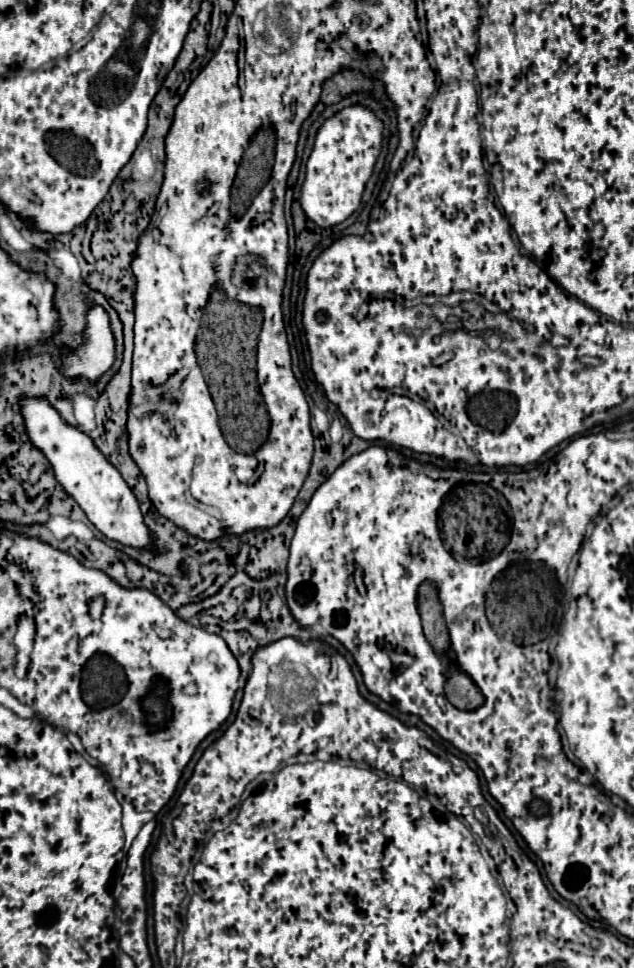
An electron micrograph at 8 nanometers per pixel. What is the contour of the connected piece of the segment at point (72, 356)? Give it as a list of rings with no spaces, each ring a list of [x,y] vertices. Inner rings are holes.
[[[93,307],[87,313],[87,343],[81,349],[71,351],[65,357],[65,369],[69,377],[87,377],[97,381],[115,361],[115,345],[113,333],[109,329],[109,317],[103,307]]]

